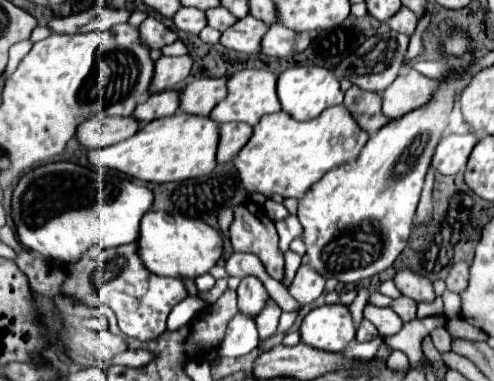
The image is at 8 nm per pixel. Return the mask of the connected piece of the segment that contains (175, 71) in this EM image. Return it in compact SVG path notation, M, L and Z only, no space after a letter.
M188 55L182 57L162 57L154 65L154 77L150 83L150 93L160 93L166 89L174 89L190 75L192 59Z

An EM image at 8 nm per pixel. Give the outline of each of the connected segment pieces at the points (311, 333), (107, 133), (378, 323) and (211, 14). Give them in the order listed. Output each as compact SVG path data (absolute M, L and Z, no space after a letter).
M342 303L312 309L300 325L302 343L330 353L344 351L346 345L354 341L354 333L356 327L350 311Z
M98 115L86 119L78 131L76 139L88 147L88 149L100 149L120 143L122 139L128 139L140 131L140 123L136 117L108 117Z
M366 305L364 307L364 319L368 319L380 335L394 335L402 329L402 321L400 317L390 309L390 307L372 307L372 305Z
M214 7L214 9L208 9L208 11L206 11L206 23L208 23L210 27L218 29L218 31L228 29L230 25L234 25L234 21L236 21L236 17L234 17L230 11L226 11L226 9Z

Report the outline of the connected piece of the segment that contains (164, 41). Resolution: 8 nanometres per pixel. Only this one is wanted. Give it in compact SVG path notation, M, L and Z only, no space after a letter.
M148 17L140 25L140 41L146 49L162 49L164 45L170 45L176 41L176 33L164 27L164 23L156 17Z

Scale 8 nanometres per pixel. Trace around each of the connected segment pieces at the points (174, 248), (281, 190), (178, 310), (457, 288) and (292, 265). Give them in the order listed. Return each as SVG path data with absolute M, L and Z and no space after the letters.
M150 211L146 217L142 217L138 245L140 257L152 273L176 279L198 279L200 275L208 273L222 257L224 247L222 237L214 227L200 219L188 219L186 215L165 211Z
M334 105L330 109L326 109L326 113L322 113L322 117L316 117L314 121L296 121L294 117L290 117L284 111L272 113L262 117L262 121L254 127L254 135L250 137L250 141L244 145L244 149L236 155L234 163L240 171L240 179L246 187L248 193L262 193L266 197L278 193L282 197L296 197L302 199L302 195L330 169L346 165L346 163L354 163L362 151L362 147L368 141L368 133L364 129L358 127L354 115L344 107L344 105Z
M186 297L184 301L180 301L174 309L172 309L172 313L170 313L170 317L168 317L168 329L170 331L174 331L174 329L180 329L182 325L186 325L200 309L204 309L206 307L206 303L202 301L202 299L198 299L198 297Z
M456 263L448 277L446 277L446 287L448 291L454 291L454 293L462 293L466 289L466 283L470 281L470 273L468 273L468 263Z
M288 251L286 255L284 255L284 259L286 259L286 265L284 265L284 277L282 277L282 285L284 287L290 287L290 281L294 279L294 275L296 275L296 271L298 271L298 267L302 265L302 259L300 259L300 255L296 255L296 253L292 253L292 251Z

